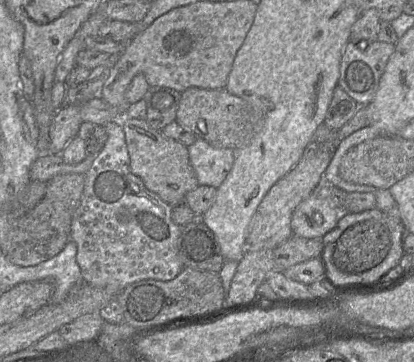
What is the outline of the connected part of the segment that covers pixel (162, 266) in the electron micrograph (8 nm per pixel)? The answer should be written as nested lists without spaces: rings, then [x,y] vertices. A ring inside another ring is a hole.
[[[111,121],[104,128],[107,141],[94,157],[85,175],[85,186],[71,224],[71,240],[77,245],[76,260],[82,280],[117,295],[128,285],[146,279],[170,281],[183,269],[179,258],[181,227],[171,218],[171,205],[150,192],[130,169],[130,157],[121,121]]]

